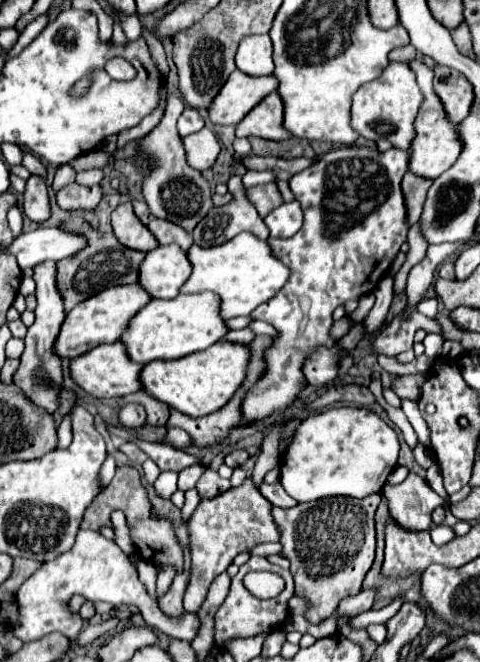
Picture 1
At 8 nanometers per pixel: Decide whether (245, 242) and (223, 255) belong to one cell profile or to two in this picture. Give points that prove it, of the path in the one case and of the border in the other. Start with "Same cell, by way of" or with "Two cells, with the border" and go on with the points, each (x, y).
Same cell, by way of (234, 252)

